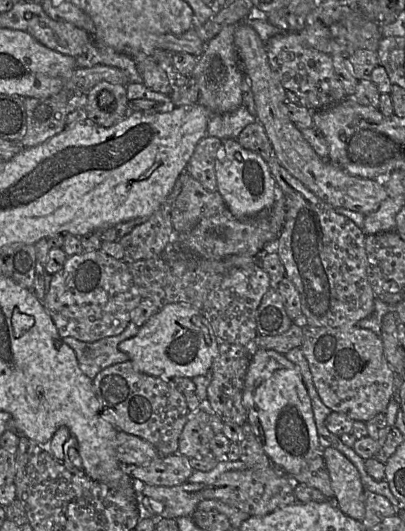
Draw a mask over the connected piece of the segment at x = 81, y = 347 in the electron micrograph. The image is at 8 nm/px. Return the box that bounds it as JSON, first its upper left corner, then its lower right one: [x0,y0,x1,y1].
[62,321,139,379]

